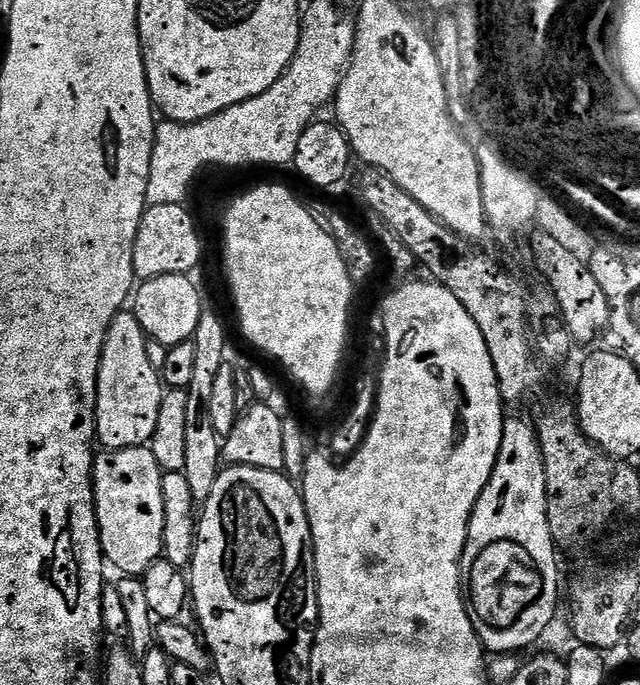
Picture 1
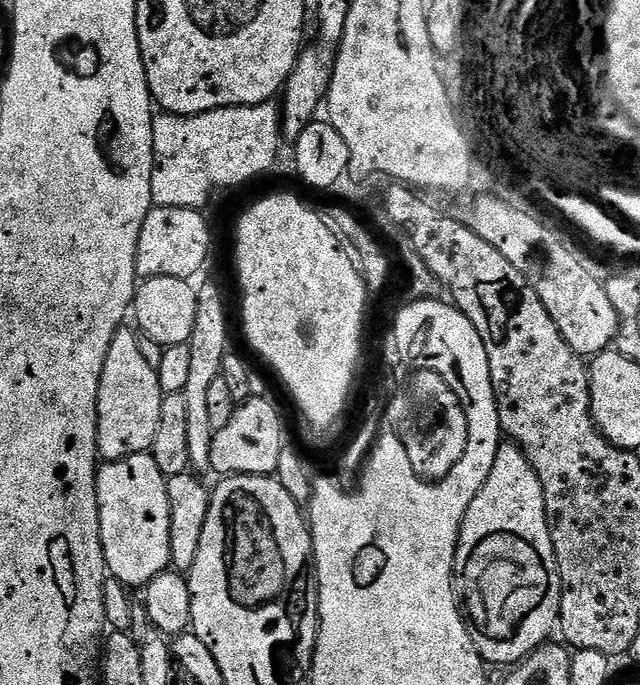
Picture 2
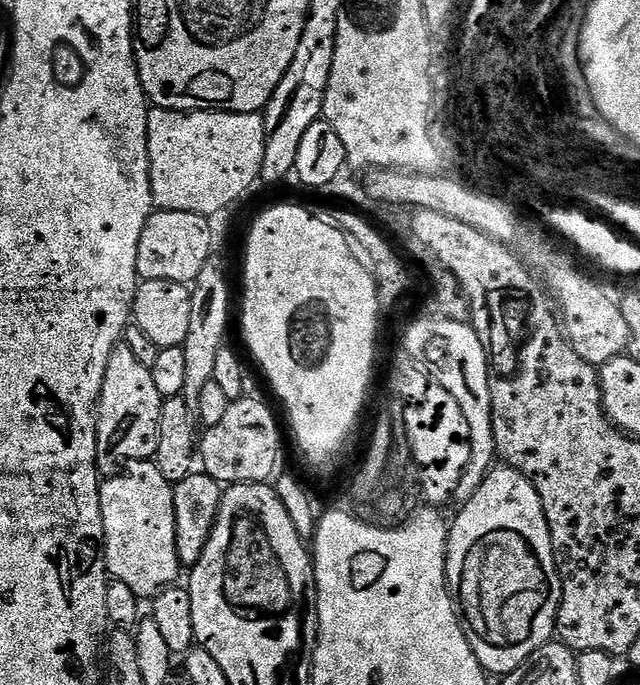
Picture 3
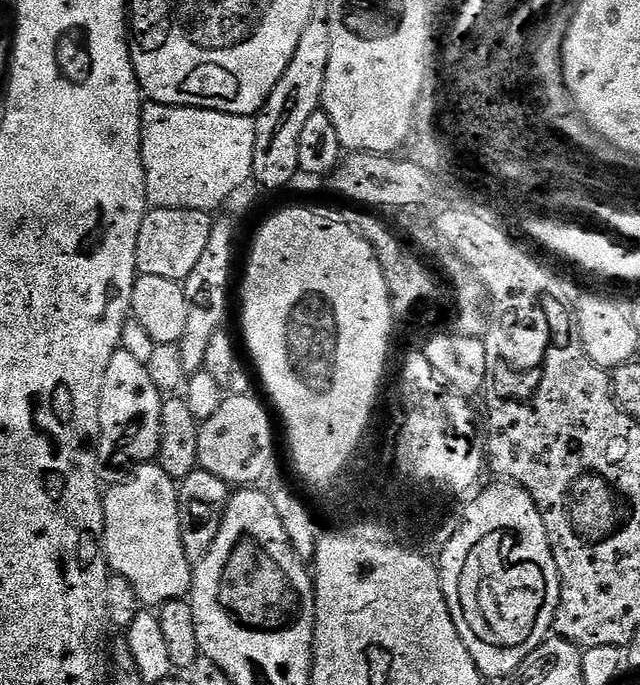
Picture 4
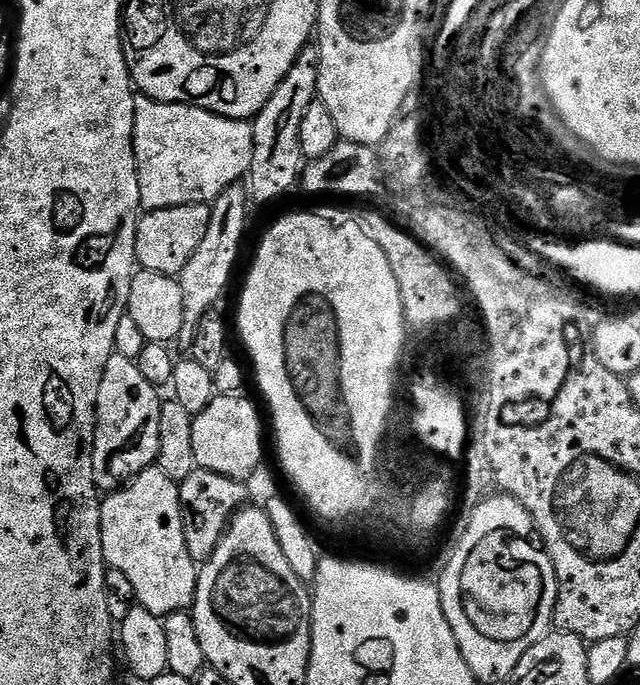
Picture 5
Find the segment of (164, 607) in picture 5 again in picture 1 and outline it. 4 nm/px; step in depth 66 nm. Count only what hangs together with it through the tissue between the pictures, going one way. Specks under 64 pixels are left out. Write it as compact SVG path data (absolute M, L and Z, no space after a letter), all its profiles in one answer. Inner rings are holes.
M151 447L104 450L92 465L92 489L96 495L96 517L100 527L100 545L105 561L125 577L143 577L144 573L164 554L166 510L162 506L162 478L164 473L154 458Z

